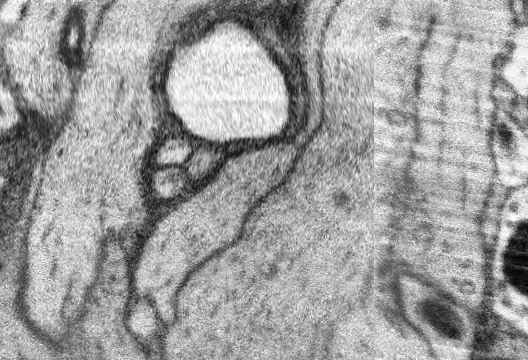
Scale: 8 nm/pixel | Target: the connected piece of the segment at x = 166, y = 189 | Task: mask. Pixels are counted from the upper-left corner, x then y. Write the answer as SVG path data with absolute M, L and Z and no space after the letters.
M179 166L154 168L147 173L147 189L159 193L161 199L173 199L189 183L189 175Z

